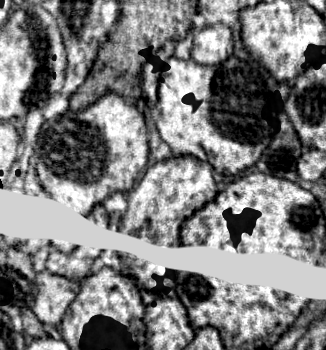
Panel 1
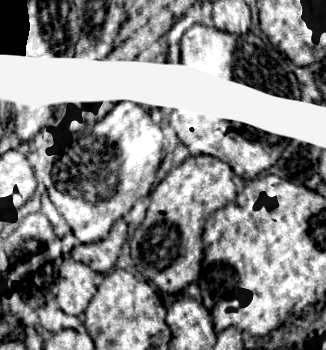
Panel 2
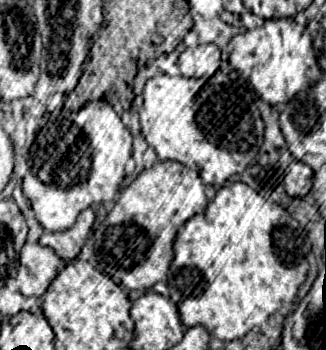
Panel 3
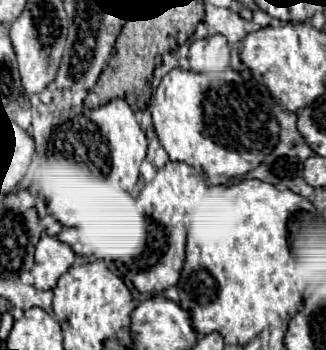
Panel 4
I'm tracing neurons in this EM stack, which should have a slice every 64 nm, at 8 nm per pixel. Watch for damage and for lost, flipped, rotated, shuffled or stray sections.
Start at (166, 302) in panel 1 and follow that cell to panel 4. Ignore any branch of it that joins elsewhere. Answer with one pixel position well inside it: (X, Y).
(162, 332)

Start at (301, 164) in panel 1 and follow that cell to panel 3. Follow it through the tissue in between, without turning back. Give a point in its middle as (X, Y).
(299, 177)

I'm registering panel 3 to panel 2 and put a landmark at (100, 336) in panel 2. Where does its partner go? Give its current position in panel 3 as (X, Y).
(59, 323)

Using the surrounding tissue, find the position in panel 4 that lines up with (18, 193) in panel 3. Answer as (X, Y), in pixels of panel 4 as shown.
(34, 191)

